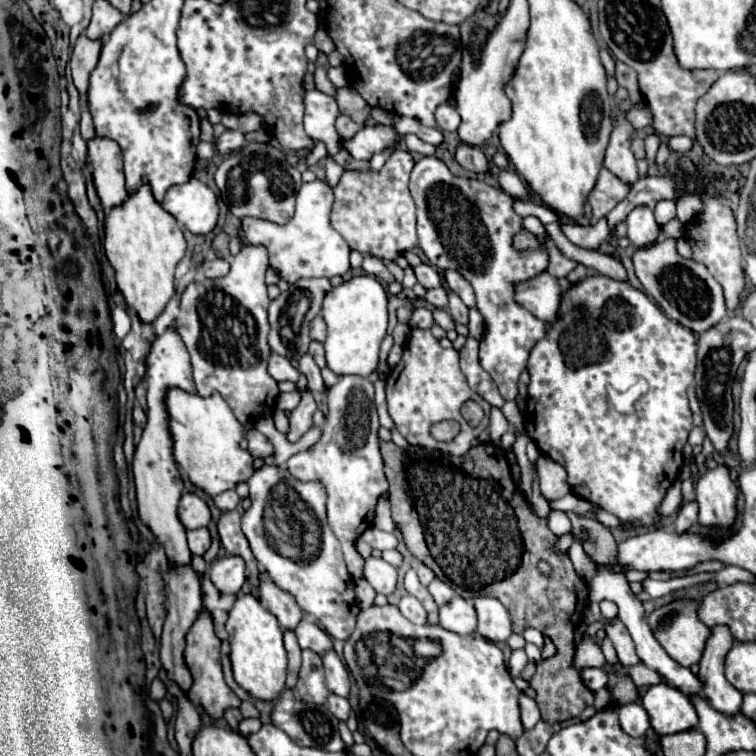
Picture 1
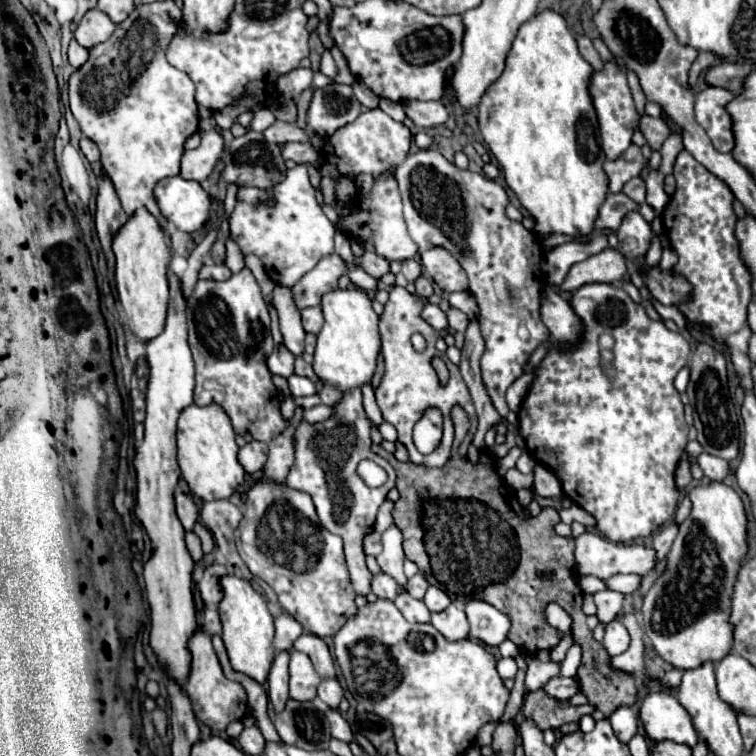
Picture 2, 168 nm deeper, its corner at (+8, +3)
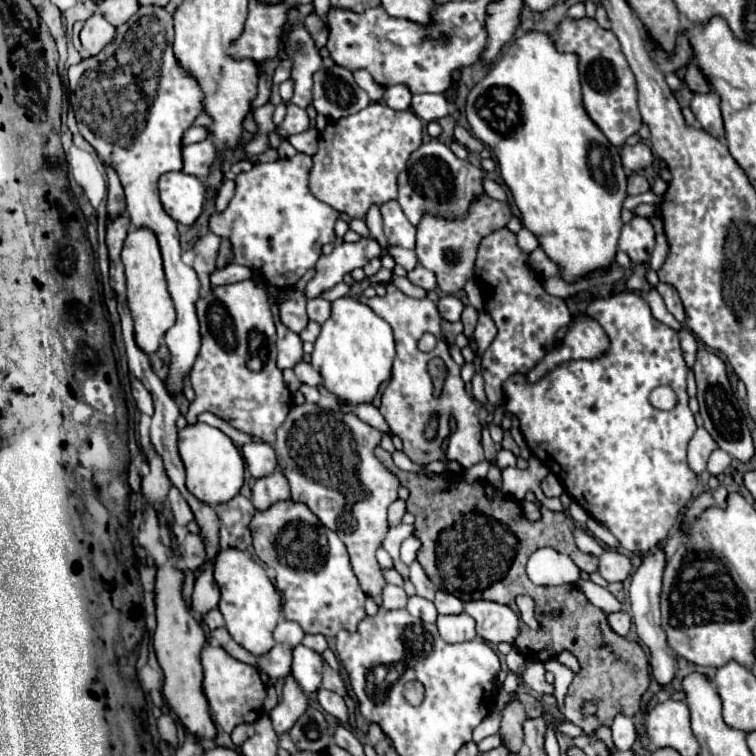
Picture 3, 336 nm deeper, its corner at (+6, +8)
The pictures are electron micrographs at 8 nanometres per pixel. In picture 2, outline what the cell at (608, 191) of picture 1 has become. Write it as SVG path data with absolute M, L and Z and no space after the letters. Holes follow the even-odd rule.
M631 145L623 155L619 155L615 161L605 161L605 173L609 175L609 191L611 193L619 193L621 187L637 177L643 169L643 165L647 163L647 159L641 153L641 147Z

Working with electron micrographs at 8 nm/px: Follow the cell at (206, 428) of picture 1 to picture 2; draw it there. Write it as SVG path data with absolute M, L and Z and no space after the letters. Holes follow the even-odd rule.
M189 405L181 411L177 423L177 459L183 479L189 483L189 489L197 499L229 499L237 491L245 477L245 471L237 461L237 451L239 447L235 443L231 421L219 405Z

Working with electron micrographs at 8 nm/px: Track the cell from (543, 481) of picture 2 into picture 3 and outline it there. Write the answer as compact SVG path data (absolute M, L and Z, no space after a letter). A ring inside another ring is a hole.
M547 474L541 480L541 490L545 496L561 496L563 494L563 484L557 480L555 474Z

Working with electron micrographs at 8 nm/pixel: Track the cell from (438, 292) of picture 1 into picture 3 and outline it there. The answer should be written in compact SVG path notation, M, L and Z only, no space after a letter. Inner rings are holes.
M417 264L417 268L407 274L407 278L409 278L411 284L415 284L415 286L419 286L423 290L435 290L437 288L433 272L429 272L427 268L423 268L421 264Z

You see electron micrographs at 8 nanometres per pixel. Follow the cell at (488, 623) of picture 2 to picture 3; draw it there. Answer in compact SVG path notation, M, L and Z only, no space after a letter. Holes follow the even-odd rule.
M471 600L465 604L465 612L477 622L477 634L485 642L513 642L519 632L519 618L509 606L489 600Z

